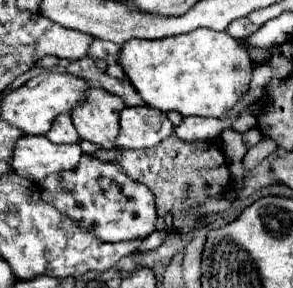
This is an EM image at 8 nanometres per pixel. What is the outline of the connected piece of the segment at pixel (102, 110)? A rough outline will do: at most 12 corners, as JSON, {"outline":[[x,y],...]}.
{"outline":[[90,89],[72,111],[80,139],[118,149],[118,95]]}

